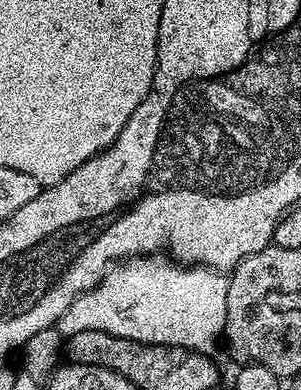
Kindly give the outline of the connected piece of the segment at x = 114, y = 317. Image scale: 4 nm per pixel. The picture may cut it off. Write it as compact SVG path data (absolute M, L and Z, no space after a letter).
M136 257L112 266L94 289L91 291L85 291L83 294L78 295L78 297L73 301L73 305L69 305L69 309L65 309L65 313L59 318L57 324L59 334L63 337L70 337L73 333L77 333L78 331L97 329L98 331L109 333L113 337L125 337L126 339L137 341L138 343L161 343L164 347L190 347L196 351L202 351L204 353L210 352L212 350L210 347L213 346L218 339L220 342L221 336L223 335L225 313L227 312L227 302L229 301L228 276L224 274L222 270L213 267L205 267L202 265L180 265L175 261L166 261L167 263L162 263L159 259L162 258Z

